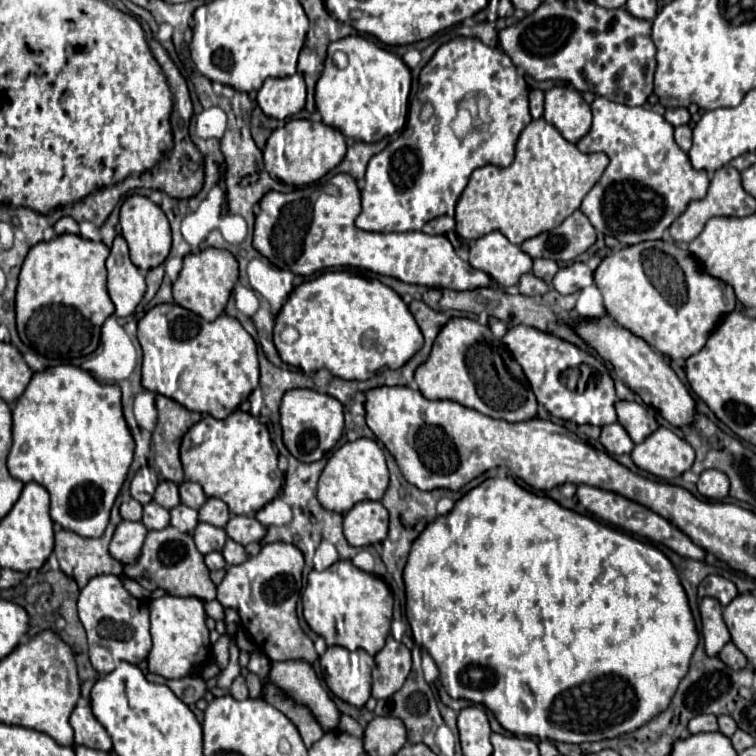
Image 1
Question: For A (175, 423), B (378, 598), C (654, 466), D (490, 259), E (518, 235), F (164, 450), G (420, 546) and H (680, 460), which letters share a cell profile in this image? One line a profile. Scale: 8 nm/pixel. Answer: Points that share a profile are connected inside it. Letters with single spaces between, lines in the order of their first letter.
A F
B
C H
D
E
G

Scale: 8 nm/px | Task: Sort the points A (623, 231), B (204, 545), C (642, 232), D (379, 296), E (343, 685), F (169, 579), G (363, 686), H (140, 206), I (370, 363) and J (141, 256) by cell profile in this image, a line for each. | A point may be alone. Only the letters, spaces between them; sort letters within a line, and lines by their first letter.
A C
B
D I
E G
F
H J

